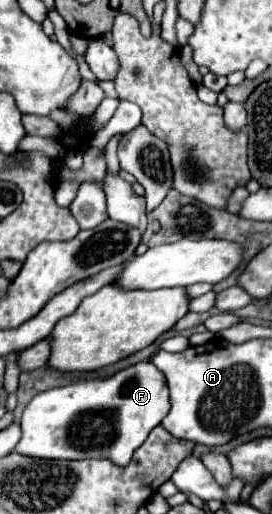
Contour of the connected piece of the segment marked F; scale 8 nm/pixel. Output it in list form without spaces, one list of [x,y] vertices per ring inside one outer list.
[[[138,362],[116,372],[104,380],[84,380],[74,382],[62,388],[52,388],[40,392],[32,398],[26,406],[20,428],[22,440],[16,446],[16,452],[30,458],[46,458],[46,460],[84,460],[84,458],[108,458],[118,466],[126,466],[136,448],[148,438],[150,430],[164,420],[166,412],[170,410],[168,402],[168,384],[166,376],[152,362]]]

